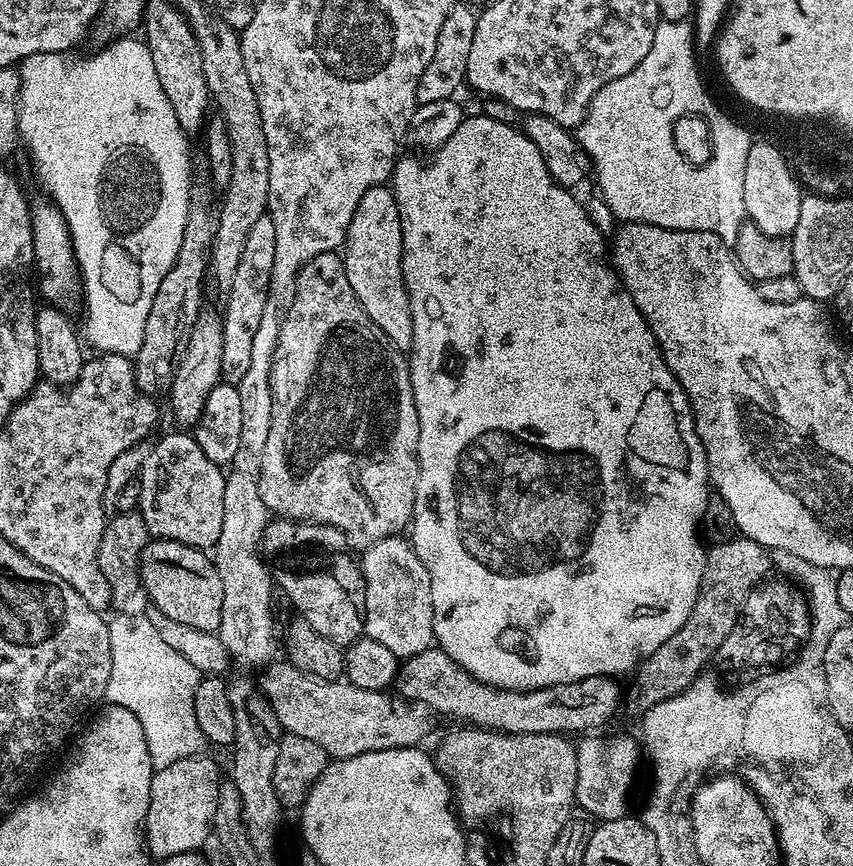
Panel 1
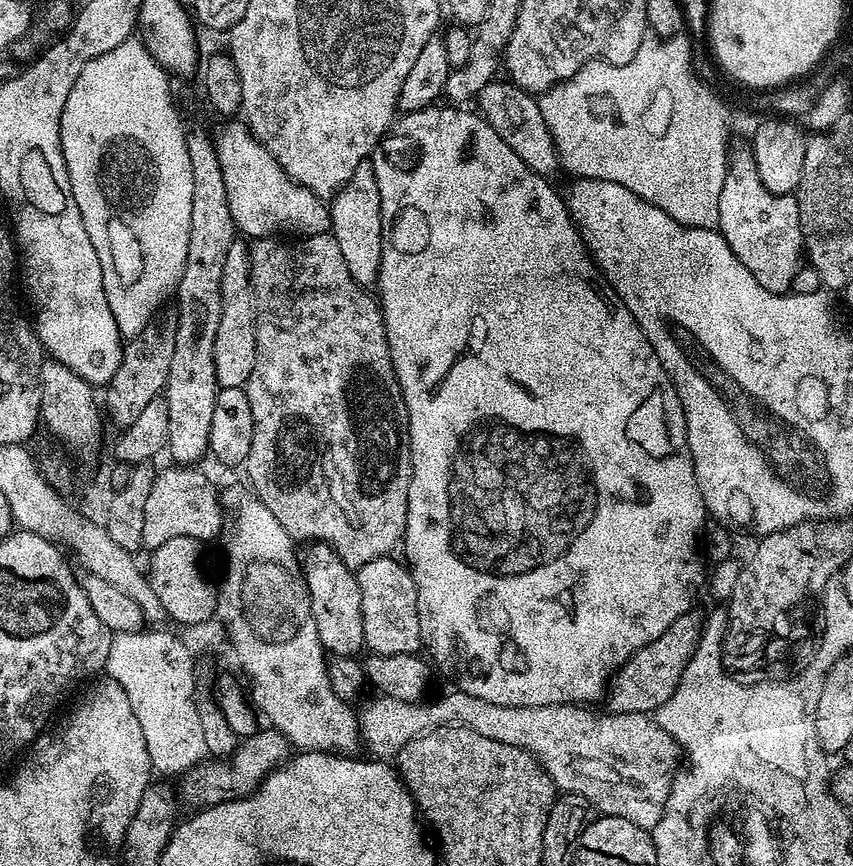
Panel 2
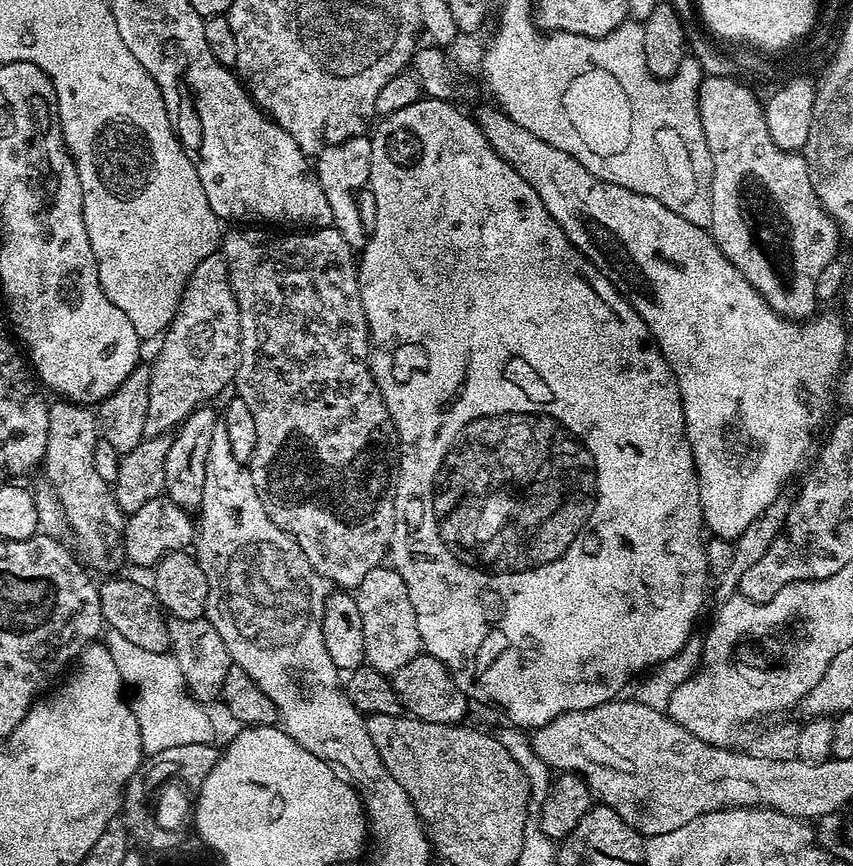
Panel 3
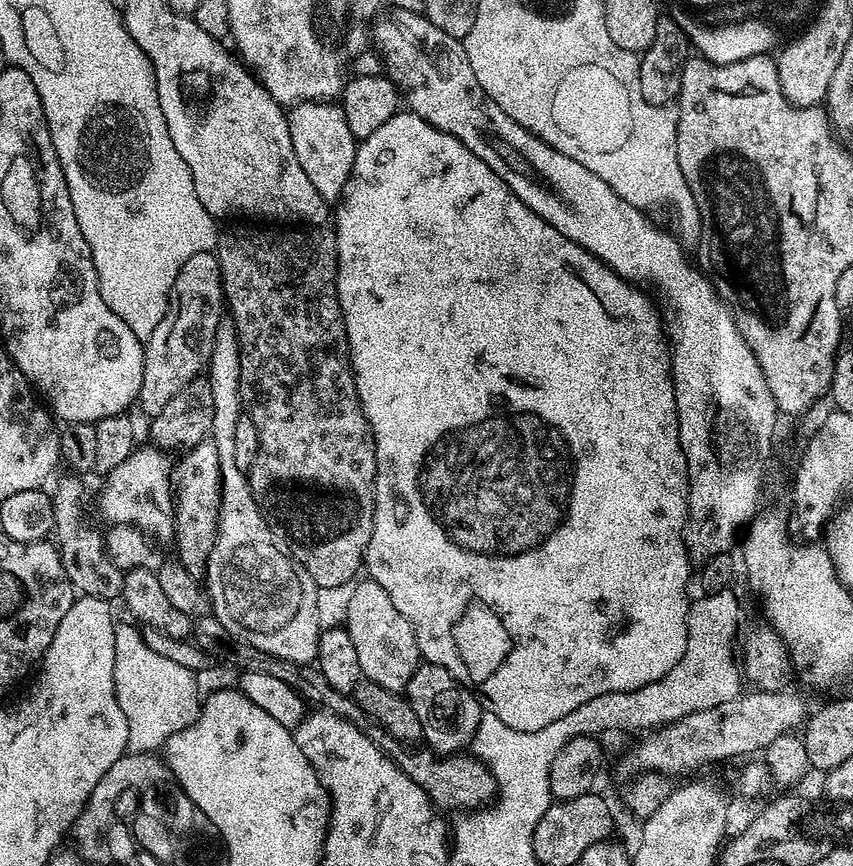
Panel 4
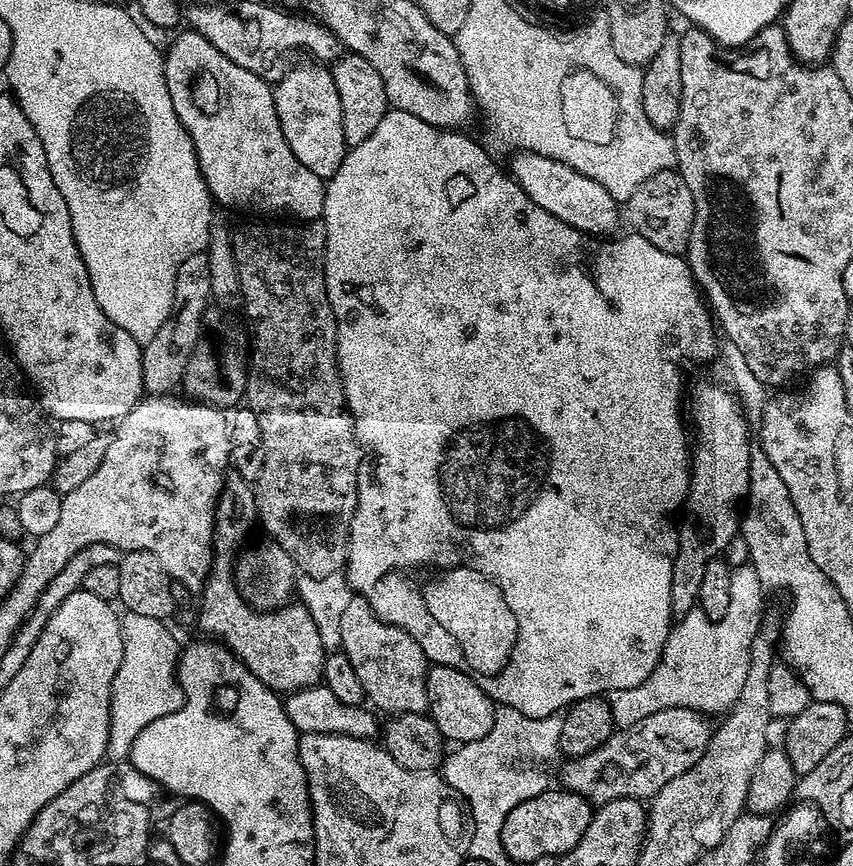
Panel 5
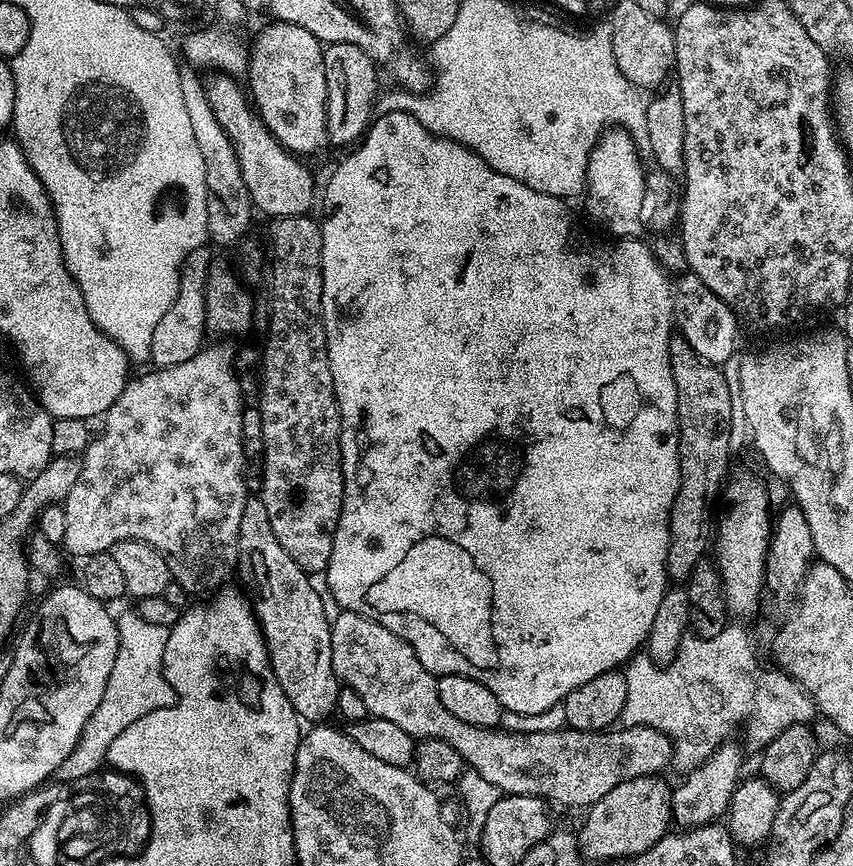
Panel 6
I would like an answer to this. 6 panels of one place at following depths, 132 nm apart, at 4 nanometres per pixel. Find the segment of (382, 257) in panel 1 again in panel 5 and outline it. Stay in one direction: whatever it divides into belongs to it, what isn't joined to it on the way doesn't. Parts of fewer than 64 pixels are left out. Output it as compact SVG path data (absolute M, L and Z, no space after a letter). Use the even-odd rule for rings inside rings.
M320 64L300 66L285 74L272 88L276 113L282 134L294 150L294 158L321 178L330 178L342 162L346 145L342 134L342 106L338 102L338 86L334 86L332 73Z

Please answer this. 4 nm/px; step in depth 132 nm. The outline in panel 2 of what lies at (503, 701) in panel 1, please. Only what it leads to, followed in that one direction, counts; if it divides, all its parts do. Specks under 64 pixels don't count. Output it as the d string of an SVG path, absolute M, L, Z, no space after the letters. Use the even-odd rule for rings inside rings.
M693 606L688 611L683 612L654 642L646 642L636 653L631 656L621 668L612 673L608 687L606 689L607 711L618 714L654 714L678 690L678 682L682 678L682 670L690 662L690 658L695 654L696 647L700 641L700 636L704 633L705 613Z

